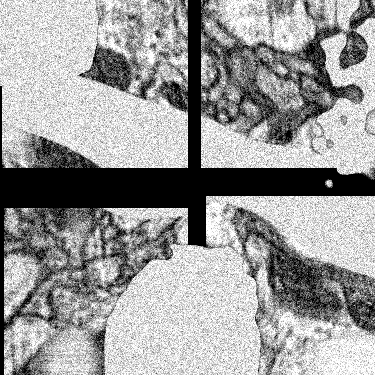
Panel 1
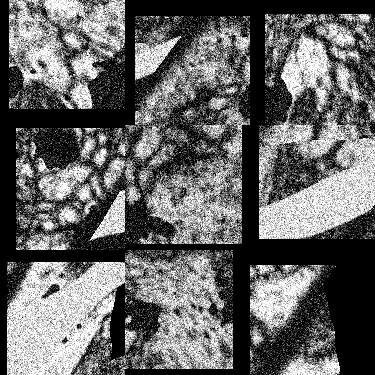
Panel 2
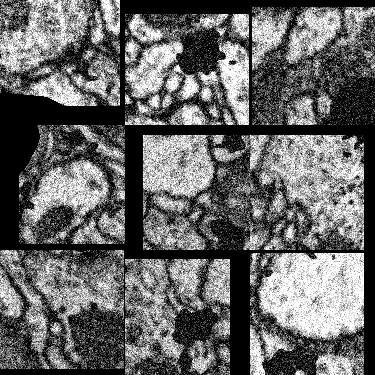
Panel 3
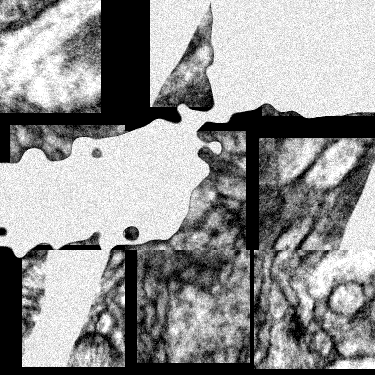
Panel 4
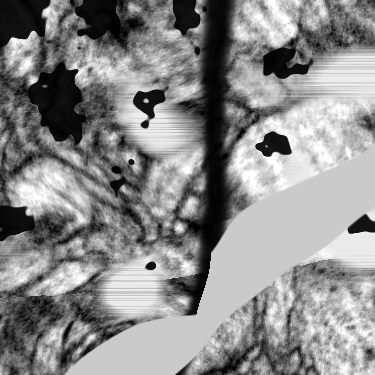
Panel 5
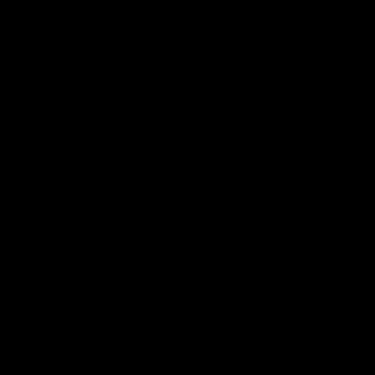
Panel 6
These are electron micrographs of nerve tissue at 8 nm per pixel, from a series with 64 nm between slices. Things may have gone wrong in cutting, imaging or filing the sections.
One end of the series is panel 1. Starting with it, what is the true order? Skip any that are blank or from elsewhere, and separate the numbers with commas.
1, 3, 5, 2, 4

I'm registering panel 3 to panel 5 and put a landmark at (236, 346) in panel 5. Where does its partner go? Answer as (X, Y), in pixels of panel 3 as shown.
(69, 41)

